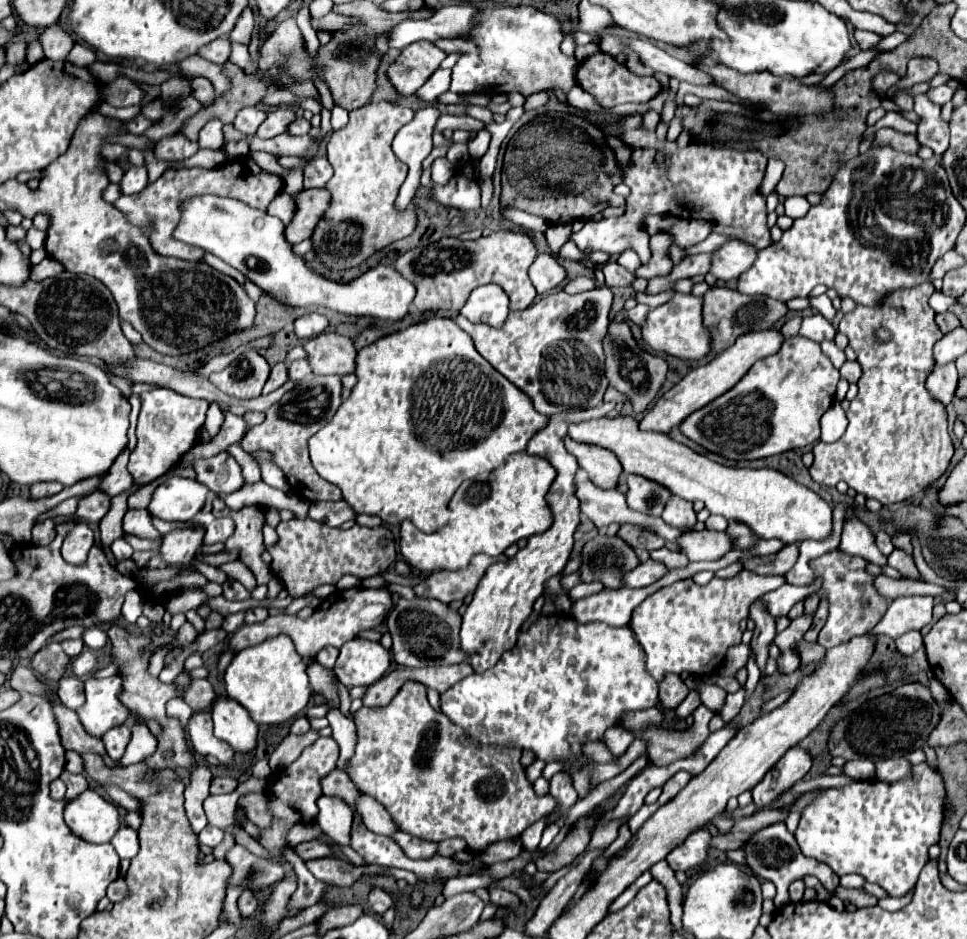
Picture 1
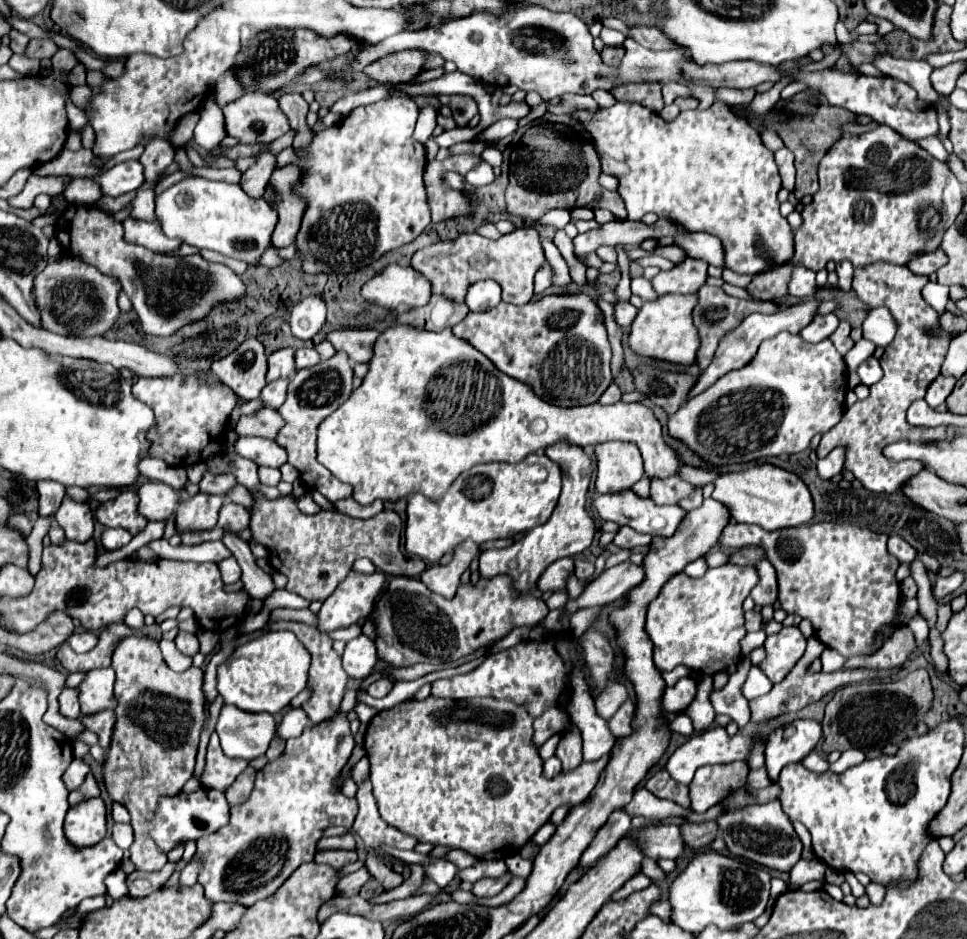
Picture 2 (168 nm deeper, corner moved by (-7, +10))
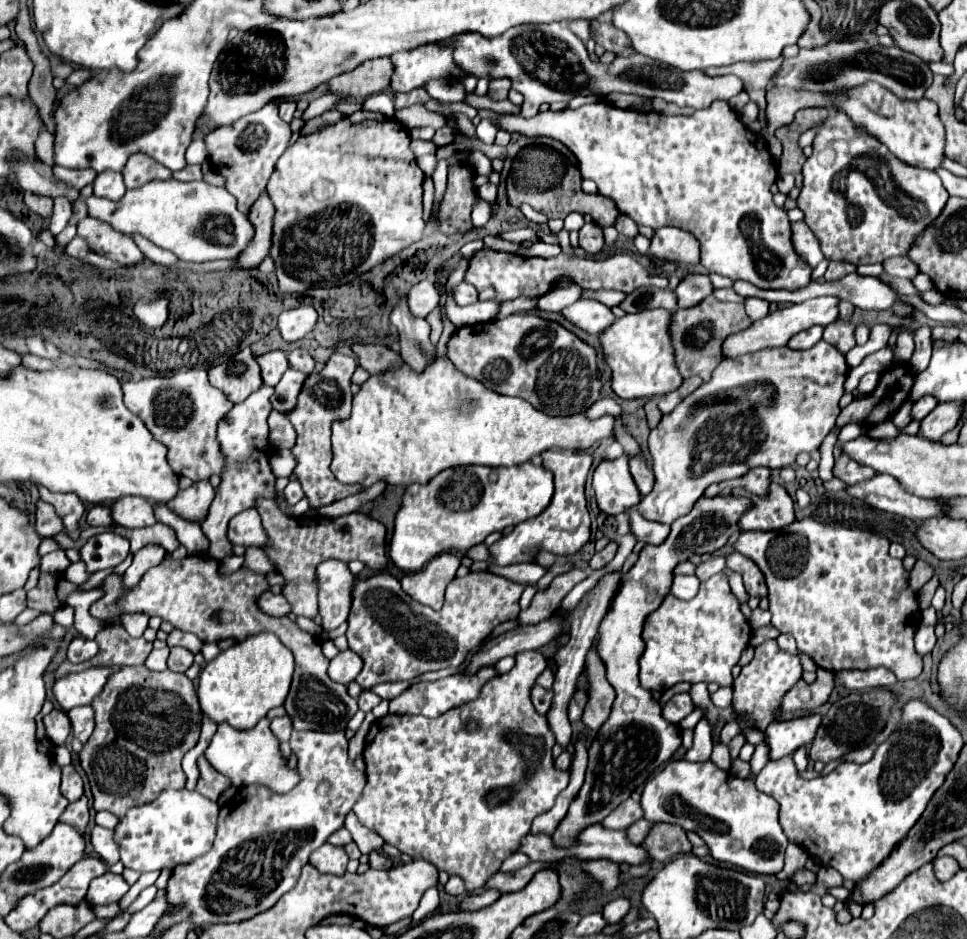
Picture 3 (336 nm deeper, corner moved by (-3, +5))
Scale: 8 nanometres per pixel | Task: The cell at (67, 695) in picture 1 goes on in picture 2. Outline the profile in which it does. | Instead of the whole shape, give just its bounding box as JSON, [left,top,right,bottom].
[60,687,80,717]

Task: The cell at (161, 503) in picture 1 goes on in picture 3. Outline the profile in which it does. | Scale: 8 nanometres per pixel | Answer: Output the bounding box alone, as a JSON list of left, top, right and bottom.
[110,498,154,528]

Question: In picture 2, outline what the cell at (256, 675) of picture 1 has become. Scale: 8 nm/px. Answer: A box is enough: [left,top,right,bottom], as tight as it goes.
[218,631,310,713]

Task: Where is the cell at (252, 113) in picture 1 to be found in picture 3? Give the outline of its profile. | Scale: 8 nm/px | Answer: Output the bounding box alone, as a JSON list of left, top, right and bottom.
[204,102,290,214]

